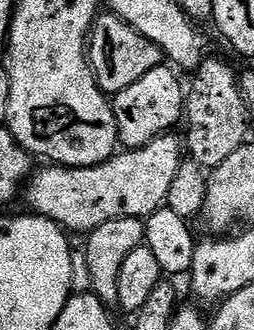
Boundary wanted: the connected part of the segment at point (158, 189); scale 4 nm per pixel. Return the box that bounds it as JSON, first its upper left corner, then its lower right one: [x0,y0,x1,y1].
[25,134,185,234]

